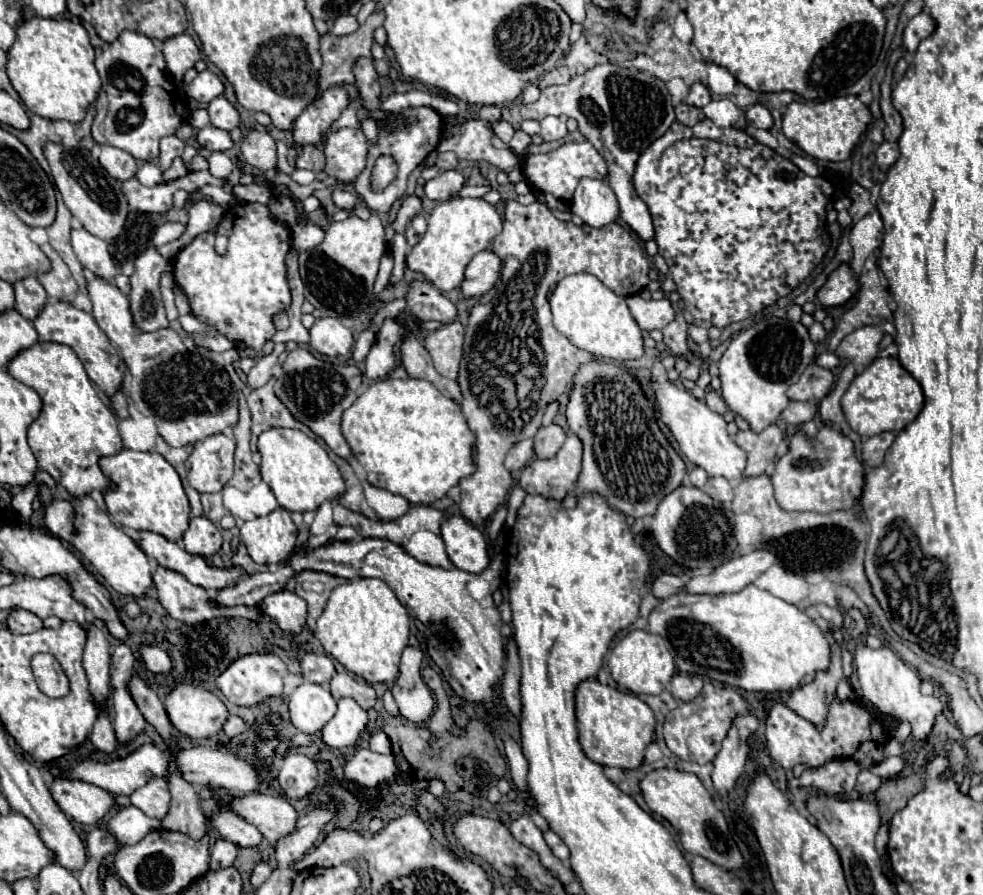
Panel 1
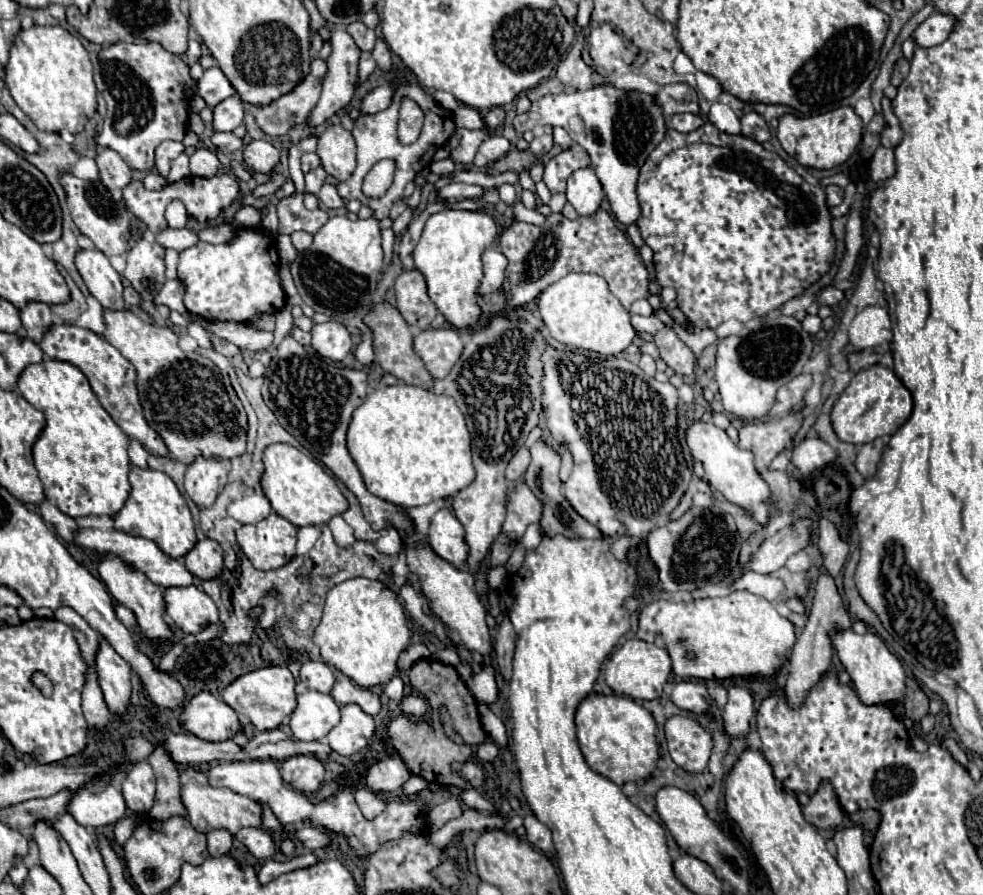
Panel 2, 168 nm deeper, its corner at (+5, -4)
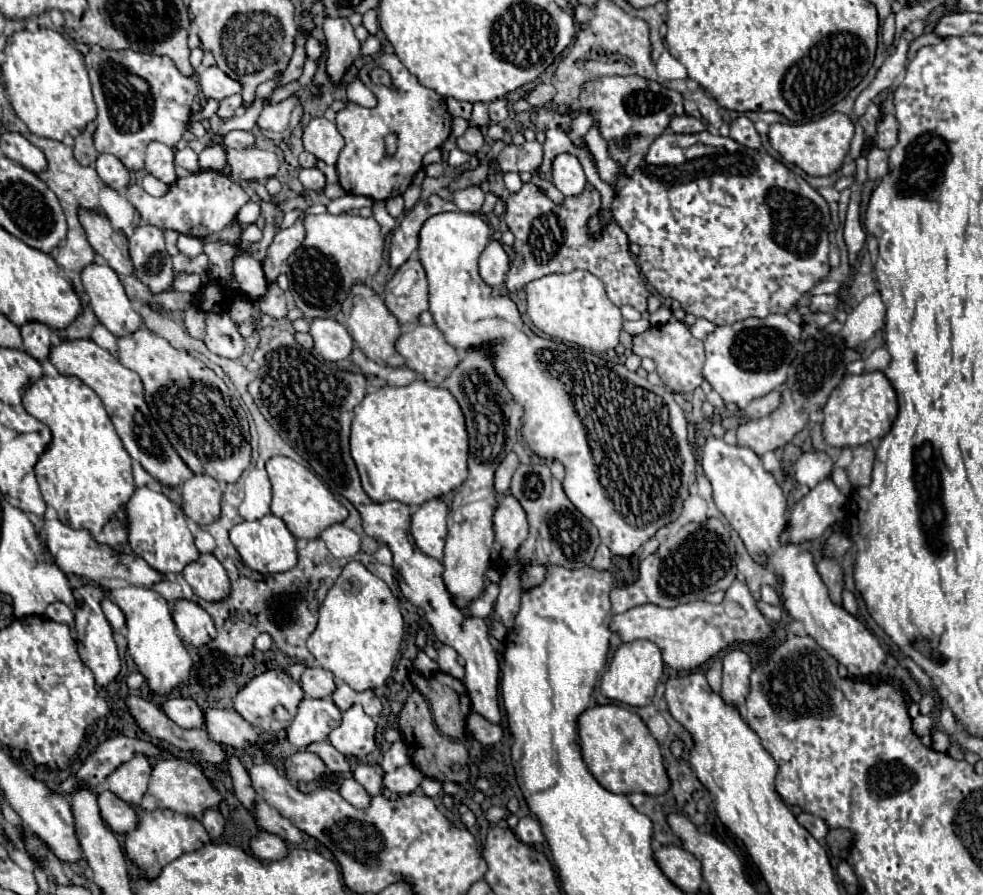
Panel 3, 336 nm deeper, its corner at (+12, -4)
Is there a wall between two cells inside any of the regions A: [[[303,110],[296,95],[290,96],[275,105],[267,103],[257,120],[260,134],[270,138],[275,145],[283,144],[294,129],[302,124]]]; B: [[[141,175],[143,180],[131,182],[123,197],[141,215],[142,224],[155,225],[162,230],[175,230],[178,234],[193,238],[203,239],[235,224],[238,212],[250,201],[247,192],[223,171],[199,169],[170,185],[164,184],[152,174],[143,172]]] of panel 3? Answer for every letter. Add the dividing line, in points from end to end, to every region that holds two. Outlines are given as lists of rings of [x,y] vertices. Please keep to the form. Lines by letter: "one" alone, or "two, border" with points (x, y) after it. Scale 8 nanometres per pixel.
A: one
B: two, border (138, 181), (153, 196), (162, 195), (170, 185)

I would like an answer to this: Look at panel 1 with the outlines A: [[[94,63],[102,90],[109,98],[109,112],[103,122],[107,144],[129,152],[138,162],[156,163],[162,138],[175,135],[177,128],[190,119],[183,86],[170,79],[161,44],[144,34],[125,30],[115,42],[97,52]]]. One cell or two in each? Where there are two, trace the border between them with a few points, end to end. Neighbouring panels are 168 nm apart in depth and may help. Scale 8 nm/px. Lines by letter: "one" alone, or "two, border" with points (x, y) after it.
A: one

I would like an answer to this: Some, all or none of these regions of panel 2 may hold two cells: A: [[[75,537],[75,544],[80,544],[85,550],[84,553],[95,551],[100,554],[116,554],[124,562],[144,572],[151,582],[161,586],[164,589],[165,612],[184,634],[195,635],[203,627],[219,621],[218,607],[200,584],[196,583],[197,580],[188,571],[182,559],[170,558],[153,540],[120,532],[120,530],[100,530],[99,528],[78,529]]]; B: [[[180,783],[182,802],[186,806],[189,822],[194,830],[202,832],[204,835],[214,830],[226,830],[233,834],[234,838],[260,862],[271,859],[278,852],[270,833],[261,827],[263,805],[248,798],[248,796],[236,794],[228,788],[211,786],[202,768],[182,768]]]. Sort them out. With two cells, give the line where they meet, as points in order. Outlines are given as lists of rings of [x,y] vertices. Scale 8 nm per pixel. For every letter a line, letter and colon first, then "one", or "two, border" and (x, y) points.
A: two, border (196, 583), (185, 586), (170, 586), (164, 589)
B: two, border (260, 827), (240, 827), (234, 835)

